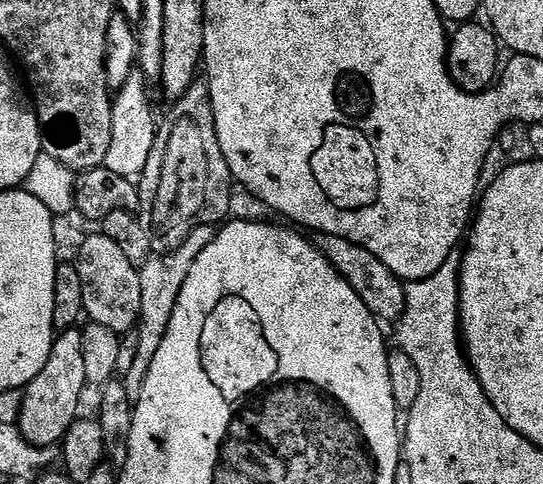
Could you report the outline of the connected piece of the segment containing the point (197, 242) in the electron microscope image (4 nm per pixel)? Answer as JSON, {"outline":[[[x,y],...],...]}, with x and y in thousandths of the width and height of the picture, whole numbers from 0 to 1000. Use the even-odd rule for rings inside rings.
{"outline":[[[376,463],[361,469],[359,475],[331,504],[317,523],[287,523],[278,529],[263,550],[258,552],[260,583],[260,632],[258,663],[252,674],[256,690],[256,721],[245,748],[245,760],[228,775],[227,791],[232,802],[232,816],[243,835],[250,835],[263,806],[263,789],[269,787],[271,767],[293,713],[300,707],[308,674],[313,669],[315,649],[326,630],[330,607],[335,603],[344,566],[357,548],[359,533],[366,529],[387,506],[396,486],[394,465]]]}

